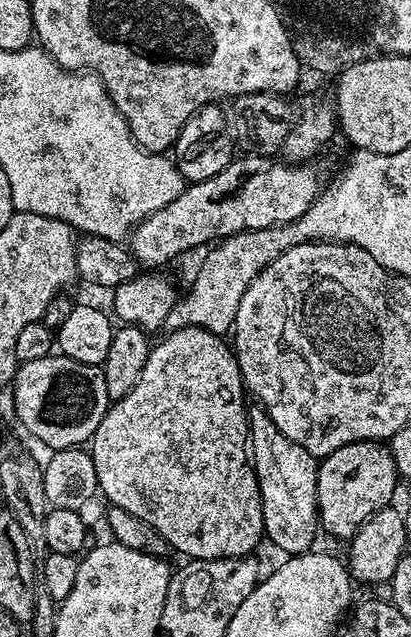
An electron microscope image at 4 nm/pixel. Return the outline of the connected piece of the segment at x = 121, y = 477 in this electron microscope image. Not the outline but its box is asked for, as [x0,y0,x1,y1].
[89,327,264,560]

